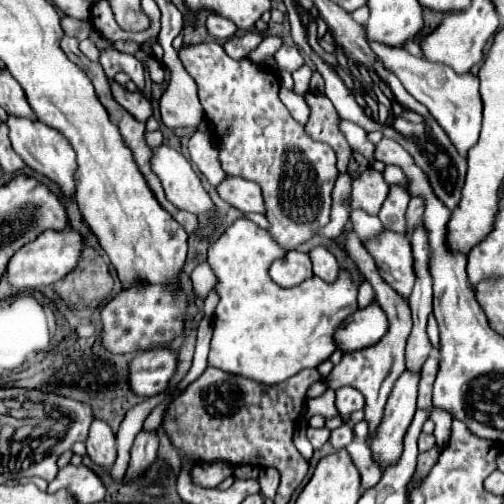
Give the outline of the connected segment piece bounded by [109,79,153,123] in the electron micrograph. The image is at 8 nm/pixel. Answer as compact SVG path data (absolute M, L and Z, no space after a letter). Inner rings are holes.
M109 79L109 87L111 87L111 93L113 93L113 99L123 107L127 109L137 121L145 123L147 117L151 117L153 109L151 109L151 103L139 93L139 91L127 91L125 85L117 83L115 79Z

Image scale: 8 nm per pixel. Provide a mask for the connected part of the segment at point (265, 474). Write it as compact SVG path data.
M263 467L259 471L259 487L261 487L261 495L273 499L279 487L279 471L275 471L273 467Z

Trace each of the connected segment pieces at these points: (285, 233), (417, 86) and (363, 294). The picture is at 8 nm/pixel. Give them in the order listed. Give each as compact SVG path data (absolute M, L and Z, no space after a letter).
M199 43L183 45L179 49L179 59L185 71L197 83L197 95L205 109L205 117L215 123L215 133L219 139L219 159L227 175L239 175L243 179L255 181L263 189L267 219L271 221L271 235L287 251L309 241L317 229L329 223L331 213L331 191L339 175L335 163L335 151L319 141L313 141L301 123L297 123L287 107L279 99L279 79L273 71L261 71L247 59L231 59L219 43Z
M369 41L369 47L375 51L383 67L387 71L395 73L397 79L403 83L403 87L419 101L423 103L429 113L435 117L435 121L445 129L451 143L457 147L461 155L467 155L469 147L473 147L479 139L479 127L481 127L481 111L483 101L479 95L479 79L471 73L455 73L451 67L441 63L431 63L421 57L413 57L407 51L399 47L387 47L383 43Z
M363 281L363 283L361 283L361 289L359 289L359 305L365 307L365 305L369 305L373 299L375 299L375 293L373 293L371 283L369 283L369 281Z

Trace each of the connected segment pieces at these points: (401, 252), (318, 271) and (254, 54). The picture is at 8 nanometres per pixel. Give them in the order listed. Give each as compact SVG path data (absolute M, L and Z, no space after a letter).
M385 229L381 235L365 241L363 245L375 259L383 281L387 281L387 285L401 297L409 299L415 281L409 237Z
M313 247L309 251L311 263L313 263L313 273L325 281L335 281L339 275L339 265L335 261L335 255L327 251L325 247Z
M267 35L267 37L261 41L261 45L247 55L247 59L251 59L253 63L257 63L257 61L261 61L261 59L267 59L267 57L271 57L281 45L283 45L283 39L281 39L279 35Z

